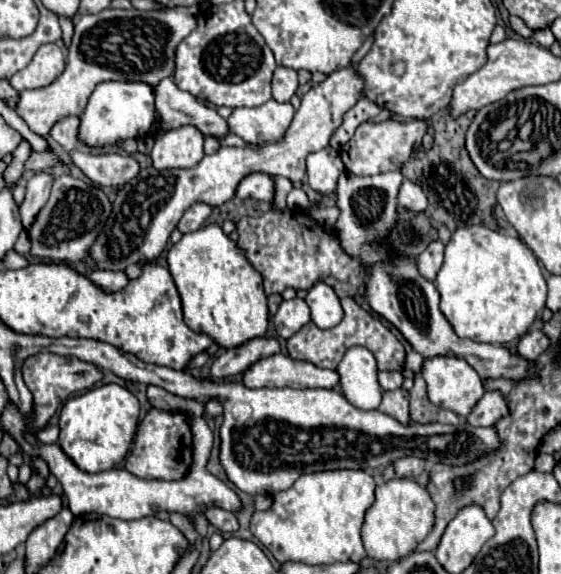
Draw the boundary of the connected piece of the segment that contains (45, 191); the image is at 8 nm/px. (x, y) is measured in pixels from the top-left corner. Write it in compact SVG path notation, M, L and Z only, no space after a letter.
M39 172L35 174L29 182L27 182L27 194L23 204L19 206L21 210L21 218L23 218L23 226L29 228L31 222L35 220L35 214L43 208L43 204L47 202L49 194L51 194L51 186L53 186L53 174L49 172Z

